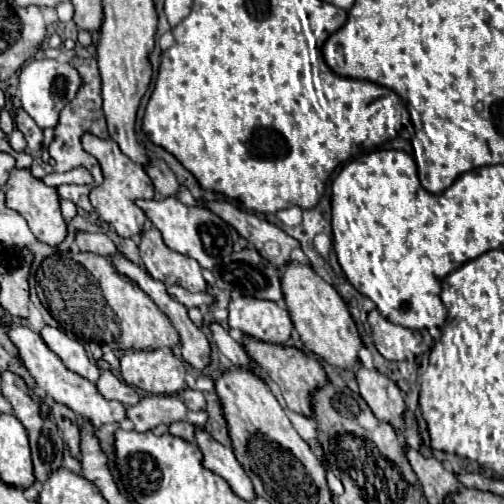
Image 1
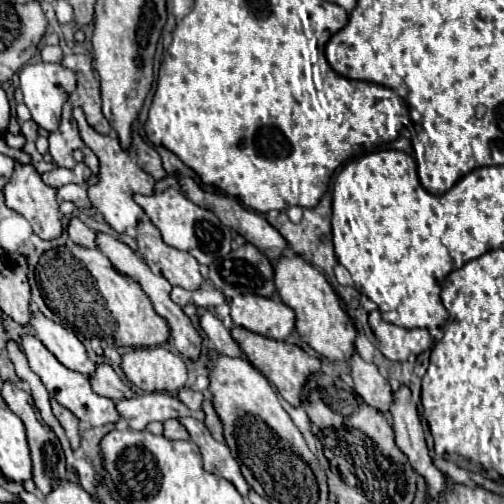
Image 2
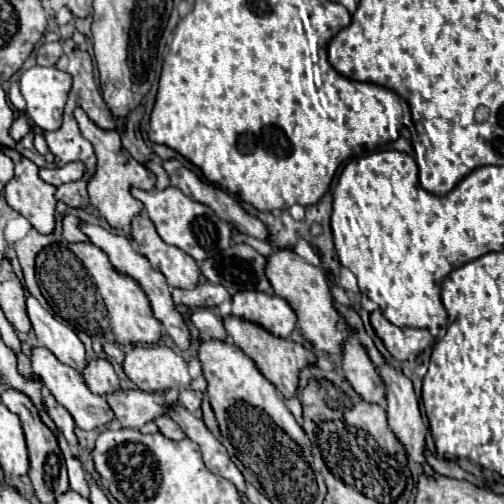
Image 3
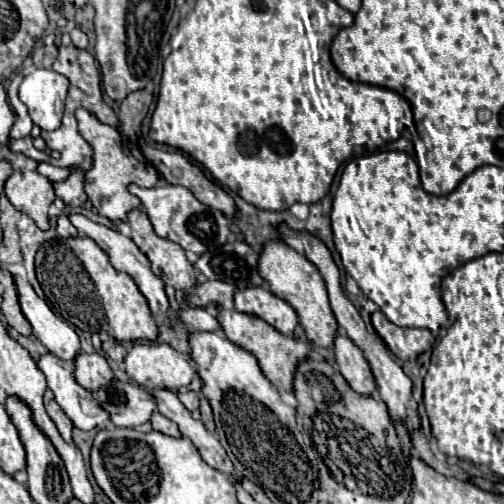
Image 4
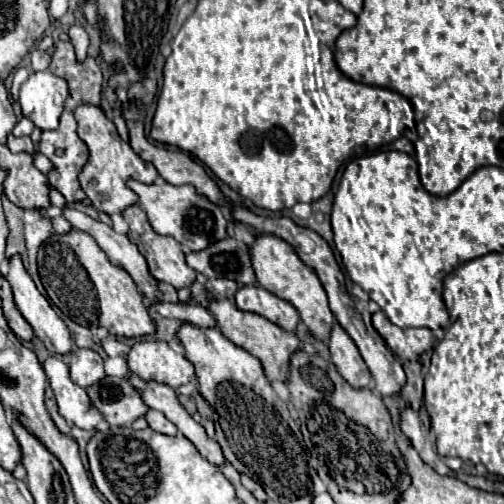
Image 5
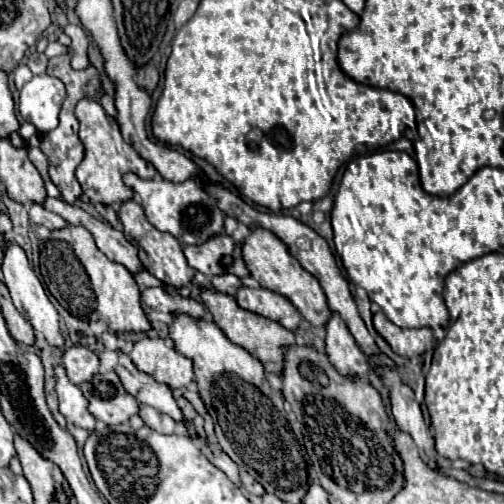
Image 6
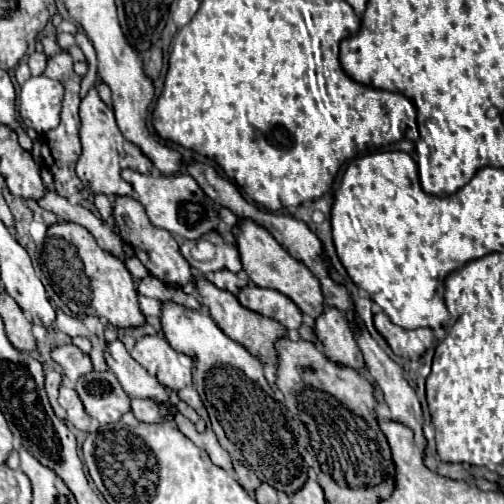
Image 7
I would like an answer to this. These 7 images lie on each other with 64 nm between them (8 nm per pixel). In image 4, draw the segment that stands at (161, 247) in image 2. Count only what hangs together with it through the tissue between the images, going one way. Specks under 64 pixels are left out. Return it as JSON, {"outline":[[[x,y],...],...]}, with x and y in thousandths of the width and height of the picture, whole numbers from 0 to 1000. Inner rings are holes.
{"outline":[[[266,417],[266,484],[294,508],[302,540],[333,567],[373,575],[389,563],[389,536],[365,496],[353,484],[317,472],[282,417]]]}

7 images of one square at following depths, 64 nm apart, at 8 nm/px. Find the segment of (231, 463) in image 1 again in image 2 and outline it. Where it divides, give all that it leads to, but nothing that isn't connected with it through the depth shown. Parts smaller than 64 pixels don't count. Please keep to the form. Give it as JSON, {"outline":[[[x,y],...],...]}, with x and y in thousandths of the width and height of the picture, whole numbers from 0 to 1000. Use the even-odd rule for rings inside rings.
{"outline":[[[357,829],[357,837],[369,845],[369,853],[377,857],[377,869],[381,877],[393,881],[397,889],[397,901],[405,909],[405,933],[429,940],[429,944],[440,944],[448,948],[452,956],[460,956],[468,964],[468,972],[480,980],[480,984],[492,984],[496,976],[496,964],[492,956],[484,952],[480,937],[476,937],[476,925],[468,921],[468,913],[460,909],[456,901],[456,889],[440,877],[429,877],[421,869],[421,861],[413,857],[413,849],[397,837],[397,833],[385,833],[385,829]]]}

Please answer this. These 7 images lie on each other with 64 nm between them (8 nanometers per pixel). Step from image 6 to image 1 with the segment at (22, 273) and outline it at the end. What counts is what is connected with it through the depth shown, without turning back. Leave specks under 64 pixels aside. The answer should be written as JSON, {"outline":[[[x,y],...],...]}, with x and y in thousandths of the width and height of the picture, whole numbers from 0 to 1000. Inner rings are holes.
{"outline":[[[87,647],[79,655],[79,667],[95,683],[95,690],[115,702],[115,710],[127,718],[127,726],[135,734],[159,742],[163,750],[171,750],[179,758],[194,754],[198,734],[194,734],[194,726],[187,718],[179,718],[167,687],[155,675],[147,675],[131,659],[123,659],[115,651],[103,651],[103,647]]]}

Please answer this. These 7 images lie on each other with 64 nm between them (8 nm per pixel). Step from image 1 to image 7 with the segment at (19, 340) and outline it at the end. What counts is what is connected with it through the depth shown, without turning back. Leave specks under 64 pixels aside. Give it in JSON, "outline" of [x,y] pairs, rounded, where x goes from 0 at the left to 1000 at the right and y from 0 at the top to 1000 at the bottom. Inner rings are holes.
{"outline":[[[131,762],[119,766],[119,786],[115,786],[119,806],[131,813],[131,837],[151,845],[155,853],[175,853],[183,841],[183,829],[171,821],[167,802],[155,786],[155,778]]]}

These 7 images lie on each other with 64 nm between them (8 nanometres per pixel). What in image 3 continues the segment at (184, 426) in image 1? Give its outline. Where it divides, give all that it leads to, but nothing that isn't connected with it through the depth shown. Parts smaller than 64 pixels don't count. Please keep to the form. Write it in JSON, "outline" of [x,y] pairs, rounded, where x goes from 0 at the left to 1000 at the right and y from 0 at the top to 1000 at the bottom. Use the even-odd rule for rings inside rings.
{"outline":[[[333,825],[313,829],[310,841],[313,841],[317,857],[321,857],[329,869],[337,869],[337,873],[361,873],[361,869],[369,865],[369,861],[361,857],[361,849],[357,849],[341,829],[333,829]]]}

